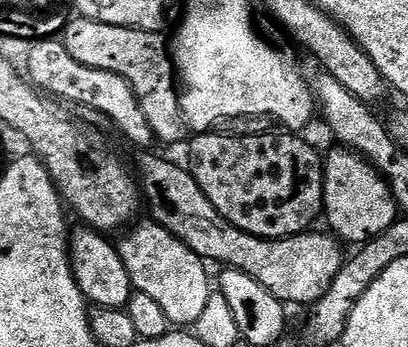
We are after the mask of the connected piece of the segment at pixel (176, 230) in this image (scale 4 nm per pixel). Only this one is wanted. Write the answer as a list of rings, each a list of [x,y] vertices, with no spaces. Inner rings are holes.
[[[151,161],[147,165],[147,173],[151,181],[159,185],[159,193],[151,197],[151,213],[158,224],[168,229],[178,241],[184,243],[194,251],[204,262],[220,261],[220,266],[228,269],[236,269],[261,283],[265,291],[269,291],[278,301],[291,305],[304,305],[310,307],[319,301],[329,291],[329,283],[337,279],[337,271],[341,271],[345,260],[344,246],[330,232],[315,233],[308,231],[298,233],[292,237],[277,237],[268,239],[265,237],[254,237],[245,231],[241,231],[235,225],[231,225],[215,208],[213,203],[201,191],[201,187],[195,182],[195,177],[183,166],[174,165],[171,161]]]

